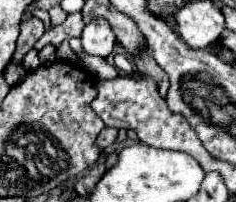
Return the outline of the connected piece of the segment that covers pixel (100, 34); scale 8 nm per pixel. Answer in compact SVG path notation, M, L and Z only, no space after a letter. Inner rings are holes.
M95 19L89 25L85 25L81 33L81 45L87 55L107 57L115 45L115 35L109 23L105 19Z

